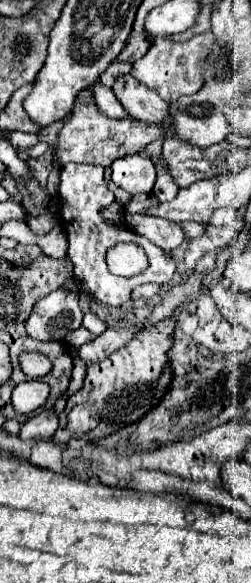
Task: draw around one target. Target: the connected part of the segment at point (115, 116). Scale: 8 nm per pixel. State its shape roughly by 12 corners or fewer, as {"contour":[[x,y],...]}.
{"contour":[[96,88],[98,110],[112,120],[136,120],[110,88]]}

